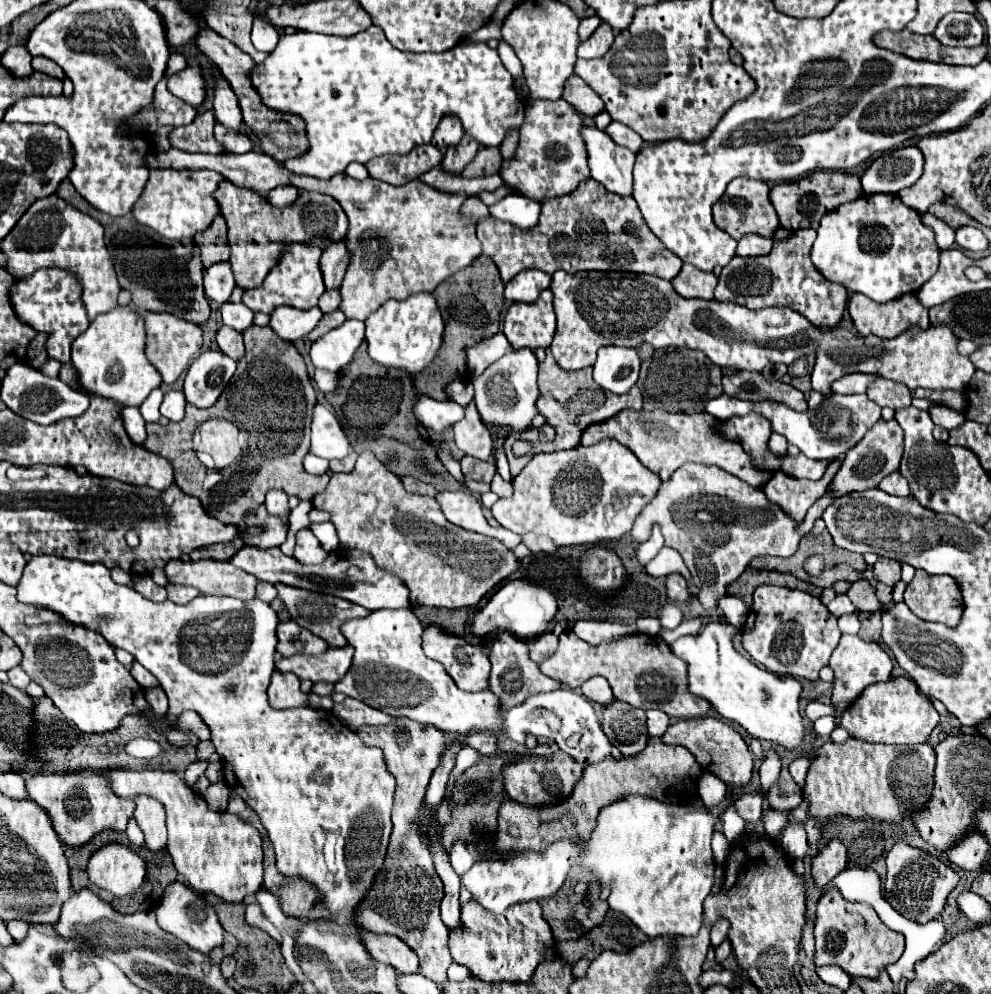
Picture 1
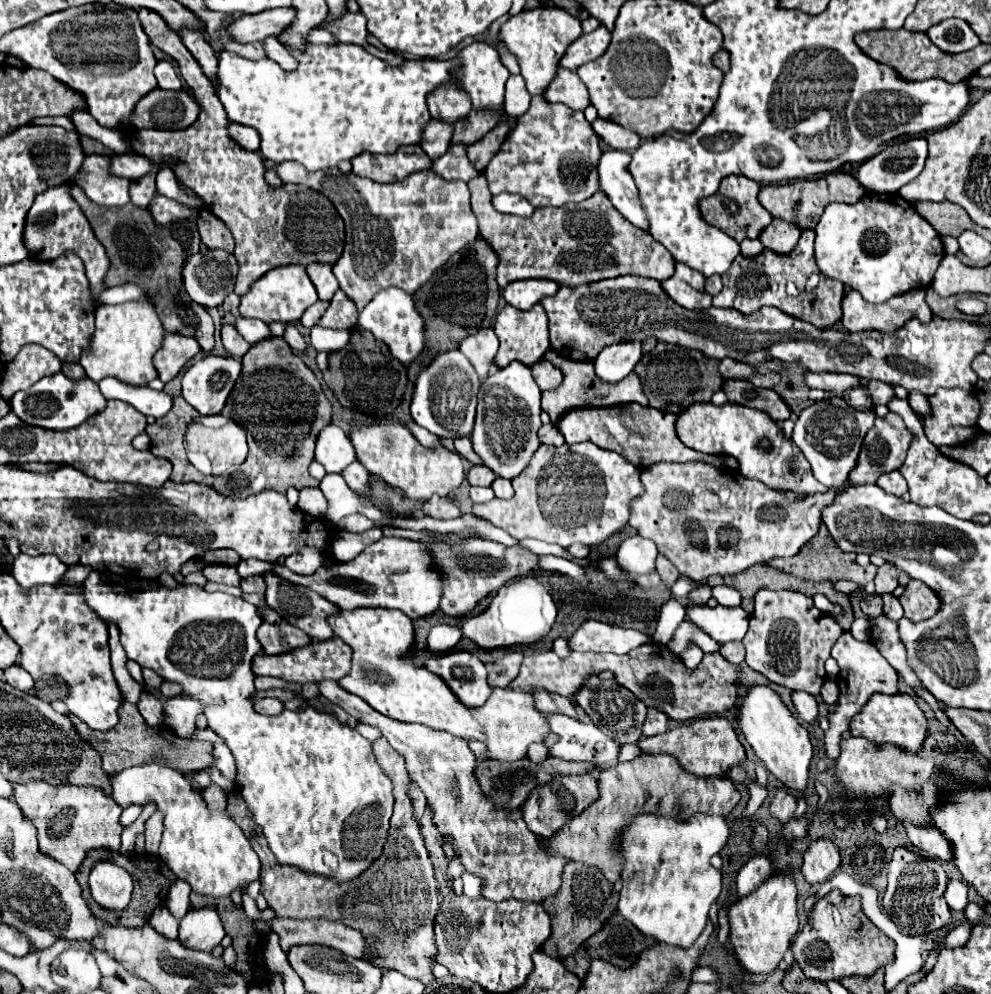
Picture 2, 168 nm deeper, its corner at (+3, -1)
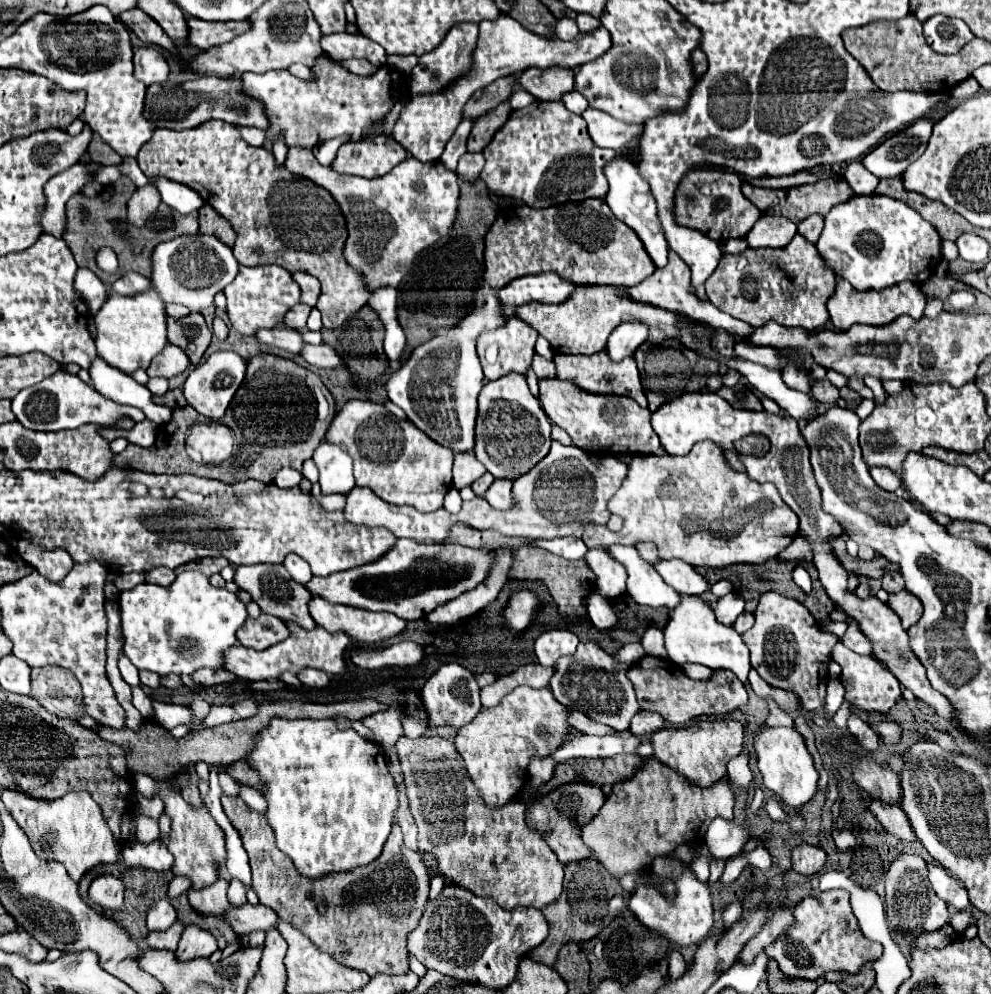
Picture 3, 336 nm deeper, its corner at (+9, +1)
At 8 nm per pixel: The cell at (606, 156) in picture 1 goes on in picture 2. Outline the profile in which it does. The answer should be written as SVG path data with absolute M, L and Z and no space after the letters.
M607 150L599 160L599 184L607 194L611 204L621 212L625 220L633 226L649 232L649 222L645 220L645 210L641 210L641 200L637 196L635 180L629 172L631 154Z

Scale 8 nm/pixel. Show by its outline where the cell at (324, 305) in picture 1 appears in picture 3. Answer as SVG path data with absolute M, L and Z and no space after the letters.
M295 304L295 306L287 312L287 316L285 316L285 324L287 324L289 328L301 332L301 330L305 330L305 322L307 322L309 312L311 312L311 306L307 306L307 304Z

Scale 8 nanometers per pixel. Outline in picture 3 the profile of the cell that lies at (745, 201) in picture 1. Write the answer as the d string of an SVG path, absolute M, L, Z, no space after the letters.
M721 168L693 170L693 174L683 178L683 186L679 186L679 194L675 196L675 216L679 218L679 224L703 230L703 234L715 238L717 242L745 238L753 224L761 218L759 208L751 206L741 192L741 176Z

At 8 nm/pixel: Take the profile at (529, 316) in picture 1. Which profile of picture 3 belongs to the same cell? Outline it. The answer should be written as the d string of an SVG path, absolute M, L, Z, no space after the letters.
M515 314L507 316L503 326L499 326L495 330L485 330L477 340L477 354L479 354L481 366L483 366L485 378L495 380L495 378L501 378L501 374L509 374L509 372L525 374L529 370L533 354L535 354L537 336L539 336L537 330Z

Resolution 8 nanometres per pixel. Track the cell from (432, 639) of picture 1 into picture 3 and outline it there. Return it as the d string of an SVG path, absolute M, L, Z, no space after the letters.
M457 662L441 664L441 668L425 682L425 686L421 690L421 698L423 698L423 704L427 708L429 722L433 728L445 726L445 724L461 728L467 722L471 722L471 718L475 718L475 714L481 710L479 686L477 686L473 672L467 670L465 666L457 664Z

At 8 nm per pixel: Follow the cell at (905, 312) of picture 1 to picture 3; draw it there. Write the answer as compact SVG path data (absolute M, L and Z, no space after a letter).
M847 280L837 282L835 294L827 302L827 310L831 316L831 322L835 324L837 330L847 330L853 324L869 324L869 326L883 326L899 318L901 314L909 314L911 318L919 320L925 310L925 296L915 282L901 282L899 286L891 286L887 290L867 290L867 292L857 292Z

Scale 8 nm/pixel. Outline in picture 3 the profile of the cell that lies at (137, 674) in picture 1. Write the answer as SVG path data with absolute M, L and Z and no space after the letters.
M139 670L139 678L141 678L141 684L155 690L159 686L159 674L155 672L149 672L149 670Z

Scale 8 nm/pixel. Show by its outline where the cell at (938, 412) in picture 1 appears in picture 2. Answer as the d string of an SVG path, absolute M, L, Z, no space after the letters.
M909 392L907 402L909 402L909 406L911 406L919 416L929 414L929 402L927 402L927 398L925 398L921 392Z

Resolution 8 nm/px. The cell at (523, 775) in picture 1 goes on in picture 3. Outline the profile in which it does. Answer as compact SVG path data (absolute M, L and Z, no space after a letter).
M569 782L555 788L551 794L535 800L525 812L525 822L529 828L537 830L543 836L543 840L549 844L549 848L557 854L561 862L583 860L591 856L591 850L587 850L583 840L579 838L579 826L589 822L589 818L599 812L603 802L605 802L605 792L599 786L587 782Z

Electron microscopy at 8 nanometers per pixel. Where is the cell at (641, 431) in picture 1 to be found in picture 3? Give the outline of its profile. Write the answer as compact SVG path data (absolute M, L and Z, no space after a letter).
M541 380L539 382L539 400L547 416L553 424L561 426L573 440L575 446L591 452L591 454L655 454L667 456L661 446L659 436L651 428L651 410L641 408L629 396L603 396L603 394L587 394L585 390L577 390L571 382Z

